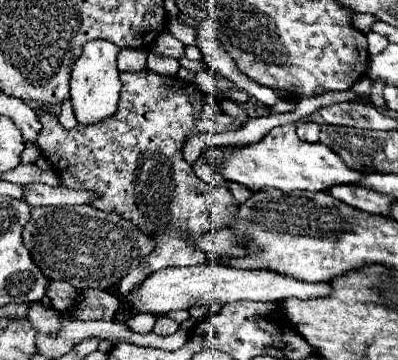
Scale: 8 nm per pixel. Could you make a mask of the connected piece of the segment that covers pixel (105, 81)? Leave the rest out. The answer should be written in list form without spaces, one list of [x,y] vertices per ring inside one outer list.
[[[103,39],[89,41],[83,47],[83,53],[75,61],[73,73],[71,73],[71,103],[73,103],[73,113],[77,123],[95,125],[115,113],[119,103],[119,91],[121,91],[121,81],[117,71],[117,53],[119,53],[119,47]]]

